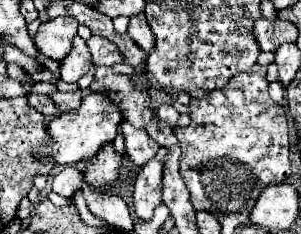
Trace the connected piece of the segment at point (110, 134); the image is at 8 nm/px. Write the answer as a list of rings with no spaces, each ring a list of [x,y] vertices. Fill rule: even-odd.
[[[96,92],[82,100],[80,108],[68,114],[60,114],[50,120],[48,124],[48,138],[50,144],[34,150],[36,158],[52,158],[56,164],[68,166],[80,160],[92,160],[100,152],[100,148],[116,138],[116,126],[122,122],[122,110],[108,100],[108,96]]]

